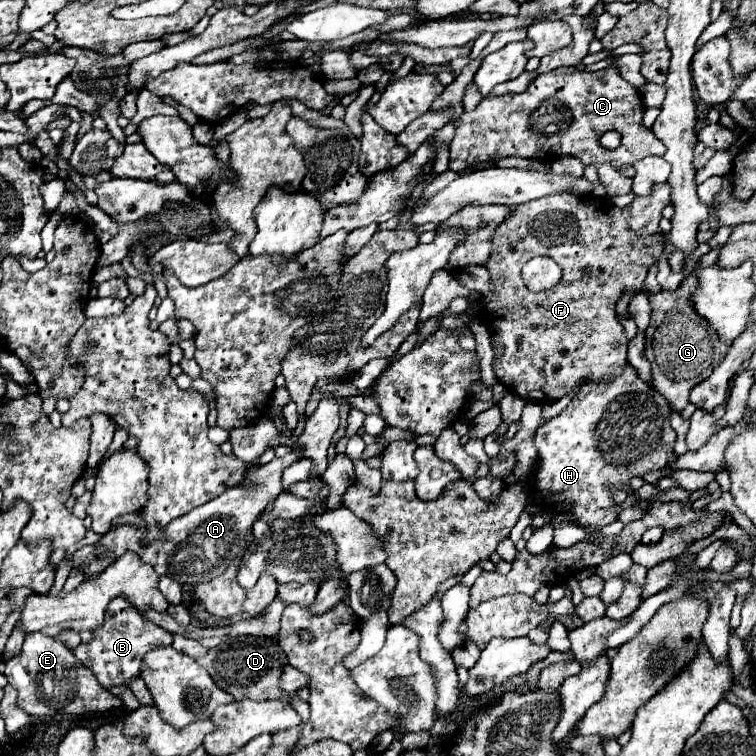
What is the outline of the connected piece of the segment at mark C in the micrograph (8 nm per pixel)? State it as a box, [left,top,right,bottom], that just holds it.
[449,68,665,172]

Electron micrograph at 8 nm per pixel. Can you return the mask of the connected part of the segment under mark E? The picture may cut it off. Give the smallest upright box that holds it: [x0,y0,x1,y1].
[5,632,121,716]

